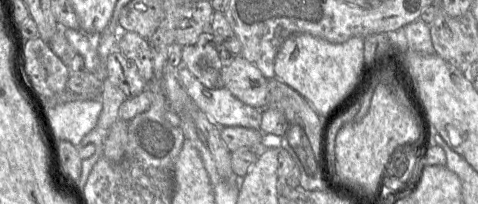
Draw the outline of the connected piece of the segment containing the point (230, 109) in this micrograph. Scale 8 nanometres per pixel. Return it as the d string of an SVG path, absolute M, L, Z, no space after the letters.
M184 61L175 68L175 73L196 106L216 125L260 130L263 109L255 109L242 103L225 87L206 88L189 71Z

